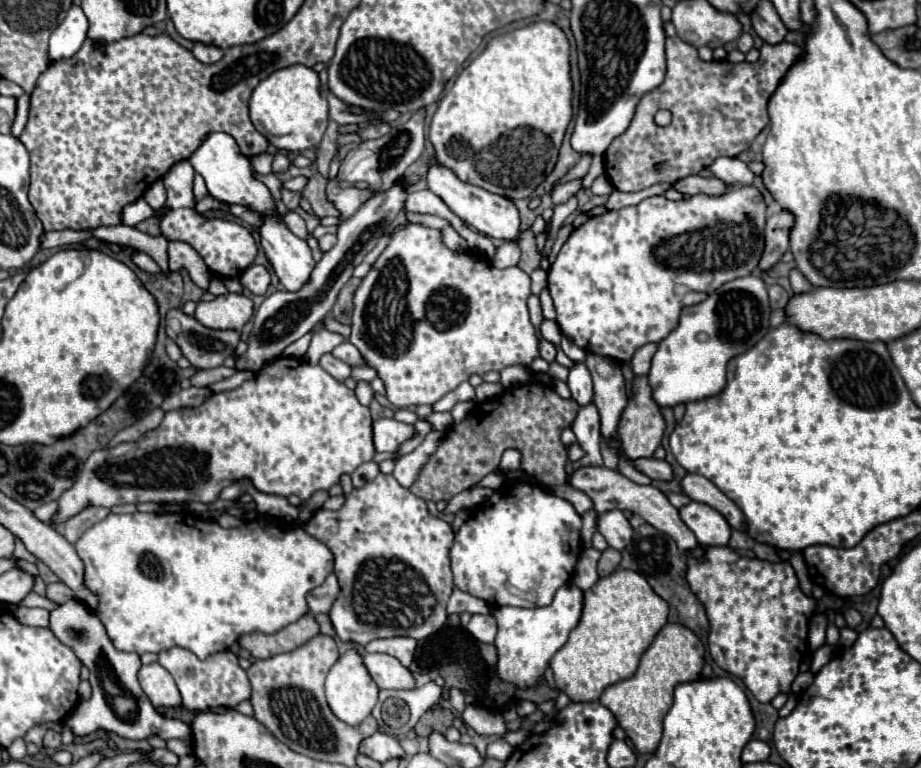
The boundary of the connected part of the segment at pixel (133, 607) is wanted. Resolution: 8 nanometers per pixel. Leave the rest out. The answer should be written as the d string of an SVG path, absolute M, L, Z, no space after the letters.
M110 513L106 519L98 521L94 527L90 527L76 543L76 553L84 563L84 587L98 597L98 607L96 613L106 627L108 639L114 643L118 651L134 651L138 655L142 653L160 653L164 649L182 647L192 651L198 659L206 659L212 653L228 649L234 641L238 641L240 635L252 633L252 631L262 631L262 633L274 633L294 621L298 621L306 611L306 593L310 593L318 583L326 579L326 575L332 573L332 555L324 543L318 543L314 537L306 535L306 531L300 525L290 525L282 527L280 521L274 519L274 525L268 521L272 519L260 519L260 521L248 521L238 529L224 529L216 521L206 521L200 519L198 515L192 513L130 513L130 515L114 515Z

